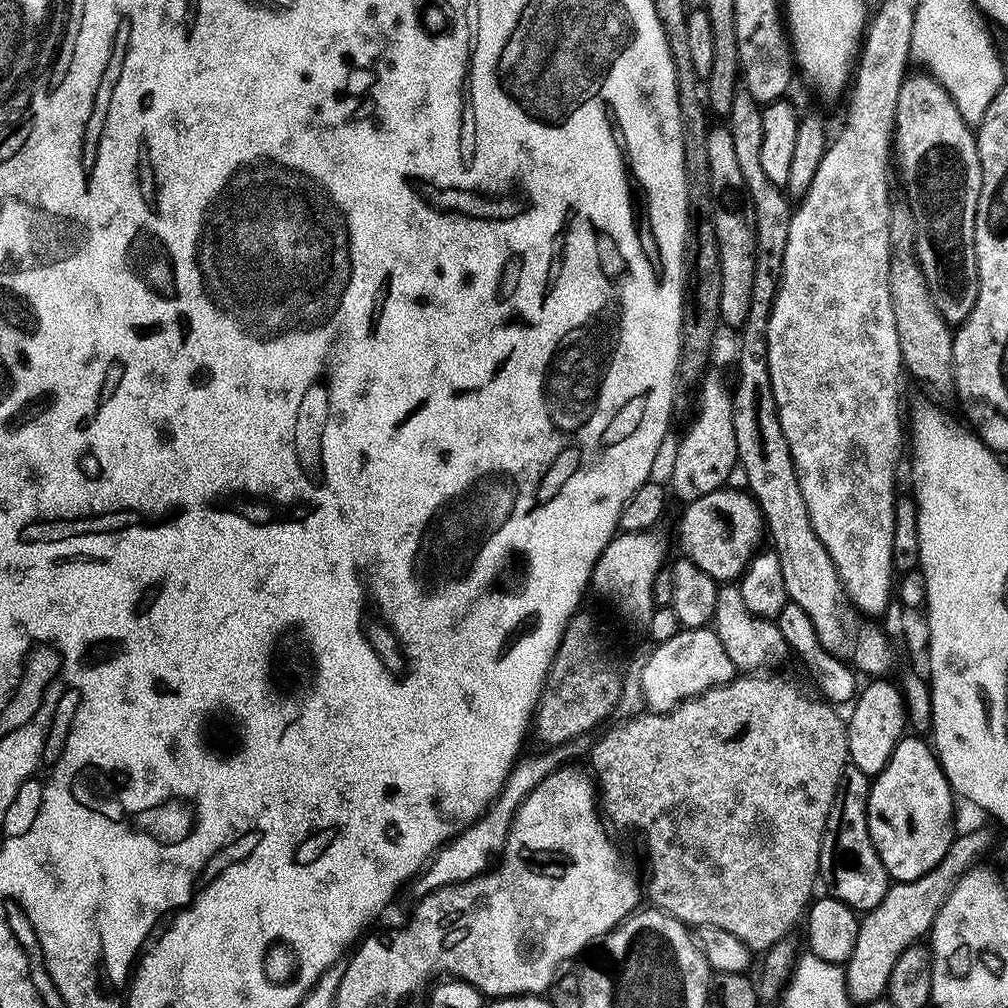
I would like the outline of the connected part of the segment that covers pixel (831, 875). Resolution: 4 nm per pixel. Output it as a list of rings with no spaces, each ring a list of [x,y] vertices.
[[[849,763],[838,778],[838,790],[830,806],[828,821],[824,827],[824,841],[820,847],[819,879],[828,887],[827,895],[841,900],[857,914],[874,910],[882,898],[886,898],[890,877],[882,858],[870,838],[868,825],[868,795],[872,785],[870,777],[862,774]]]

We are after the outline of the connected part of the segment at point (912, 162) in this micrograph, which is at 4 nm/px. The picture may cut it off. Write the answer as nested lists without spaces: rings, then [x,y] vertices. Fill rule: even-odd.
[[[909,73],[899,88],[894,127],[894,160],[900,163],[900,176],[908,187],[906,203],[912,209],[914,251],[924,275],[932,305],[950,326],[959,326],[974,310],[978,298],[978,266],[974,254],[974,226],[978,194],[982,190],[982,166],[978,158],[976,133],[961,116],[949,92],[929,73]]]

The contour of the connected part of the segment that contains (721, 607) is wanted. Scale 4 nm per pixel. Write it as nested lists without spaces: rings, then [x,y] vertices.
[[[734,584],[721,585],[716,591],[712,629],[718,634],[719,642],[725,647],[730,662],[734,664],[737,671],[744,674],[772,670],[768,668],[782,663],[790,654],[779,625],[775,621],[763,619],[748,611],[745,602],[742,601],[739,587]]]

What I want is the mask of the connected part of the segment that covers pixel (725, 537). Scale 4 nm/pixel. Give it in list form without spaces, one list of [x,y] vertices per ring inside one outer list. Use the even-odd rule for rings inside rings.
[[[730,487],[687,501],[680,516],[681,553],[718,582],[739,581],[761,547],[760,539],[766,536],[764,517],[756,501],[747,491],[735,492]]]

